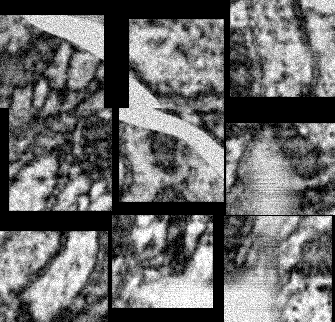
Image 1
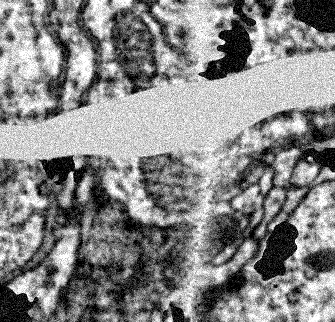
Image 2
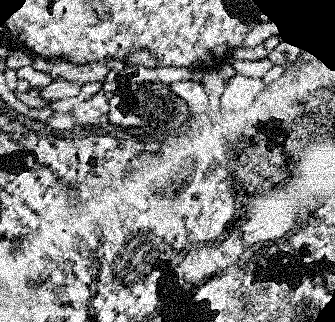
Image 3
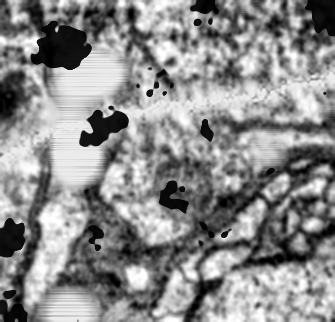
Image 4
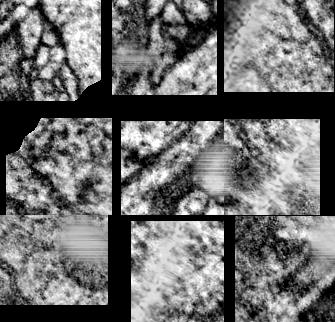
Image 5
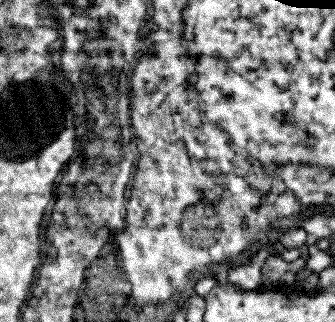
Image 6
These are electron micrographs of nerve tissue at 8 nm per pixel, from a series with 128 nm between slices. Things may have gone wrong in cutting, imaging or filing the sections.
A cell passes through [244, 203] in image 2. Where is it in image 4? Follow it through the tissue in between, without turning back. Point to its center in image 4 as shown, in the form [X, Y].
[284, 181]

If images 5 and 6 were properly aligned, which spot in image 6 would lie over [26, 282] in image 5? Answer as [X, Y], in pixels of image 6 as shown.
[137, 184]

